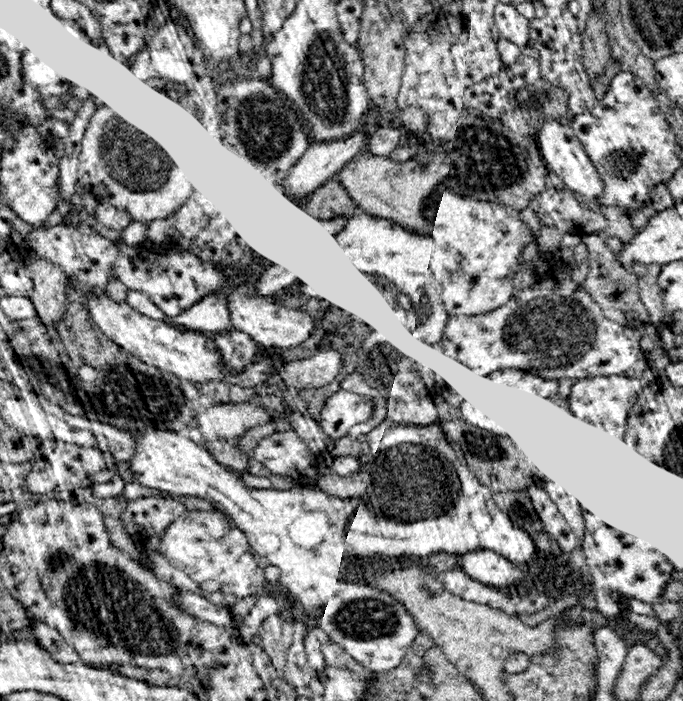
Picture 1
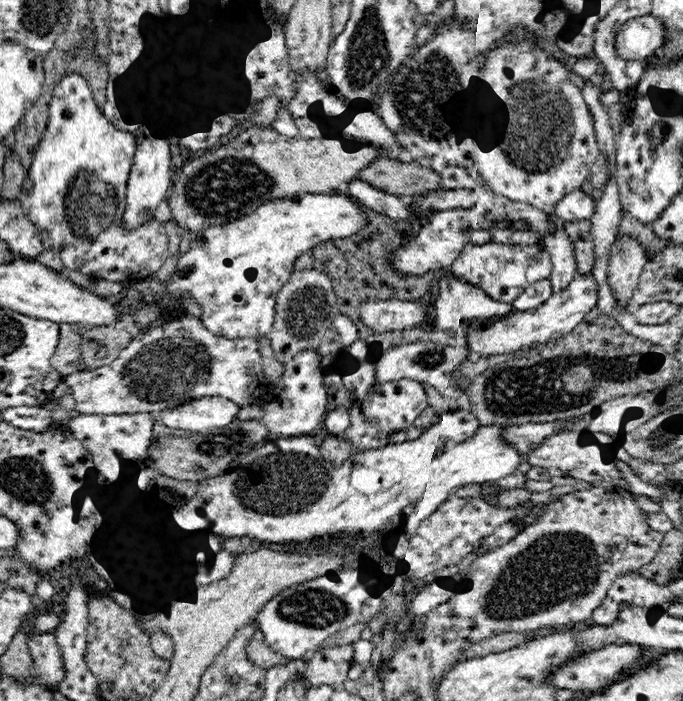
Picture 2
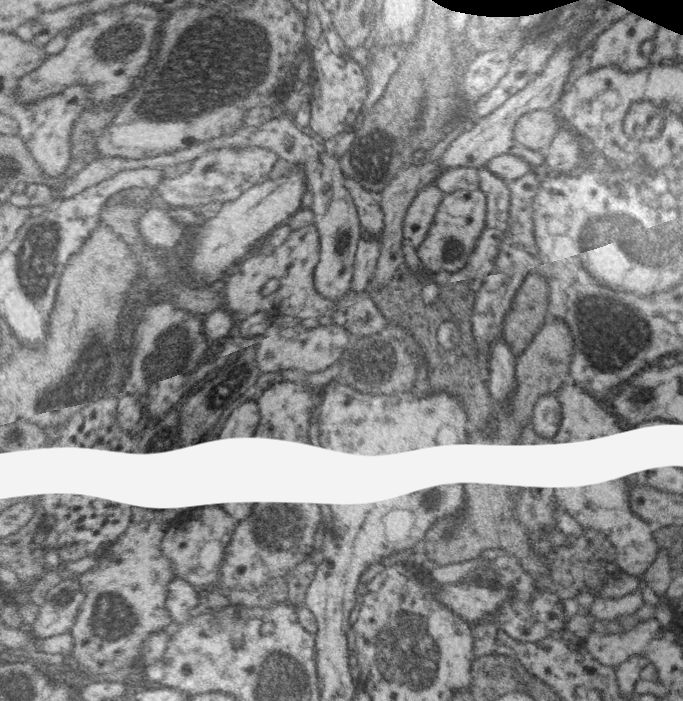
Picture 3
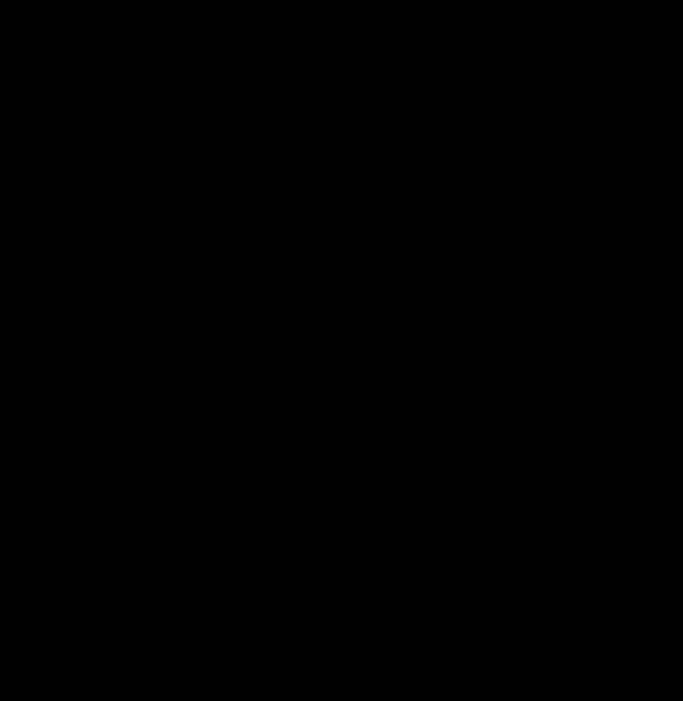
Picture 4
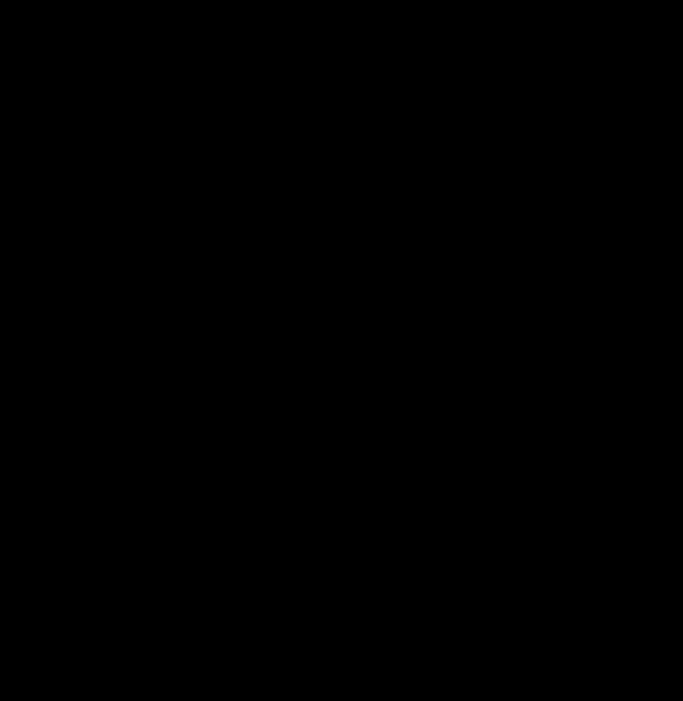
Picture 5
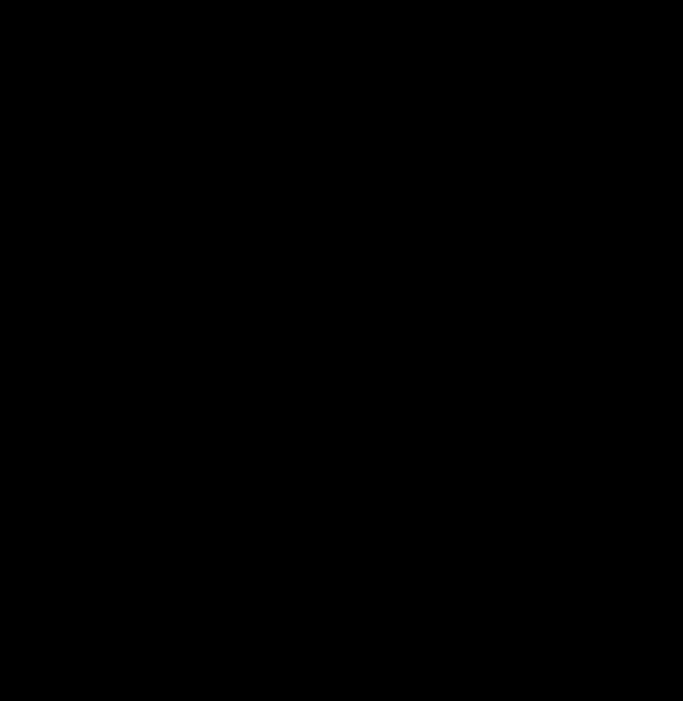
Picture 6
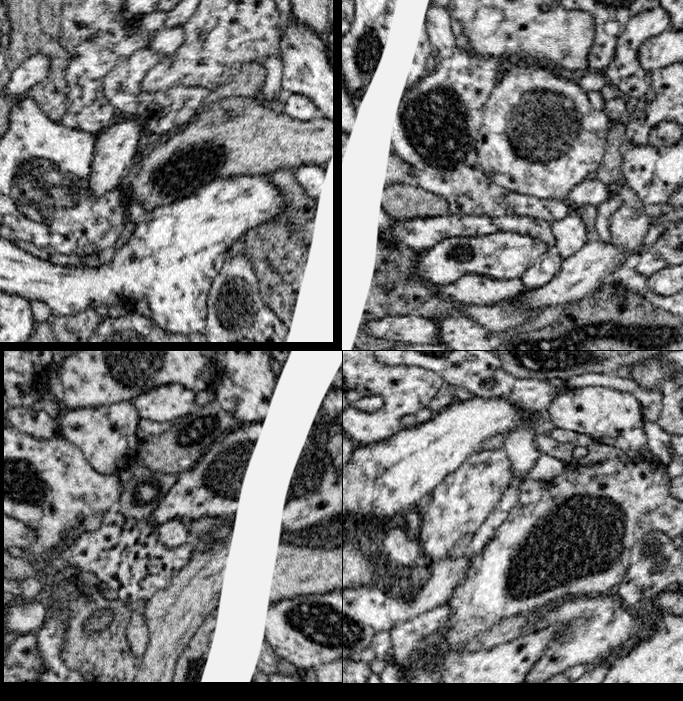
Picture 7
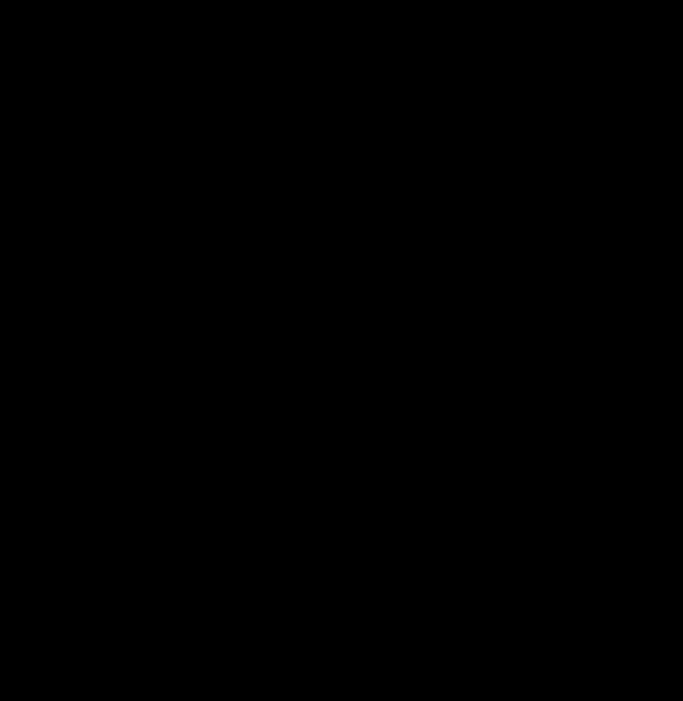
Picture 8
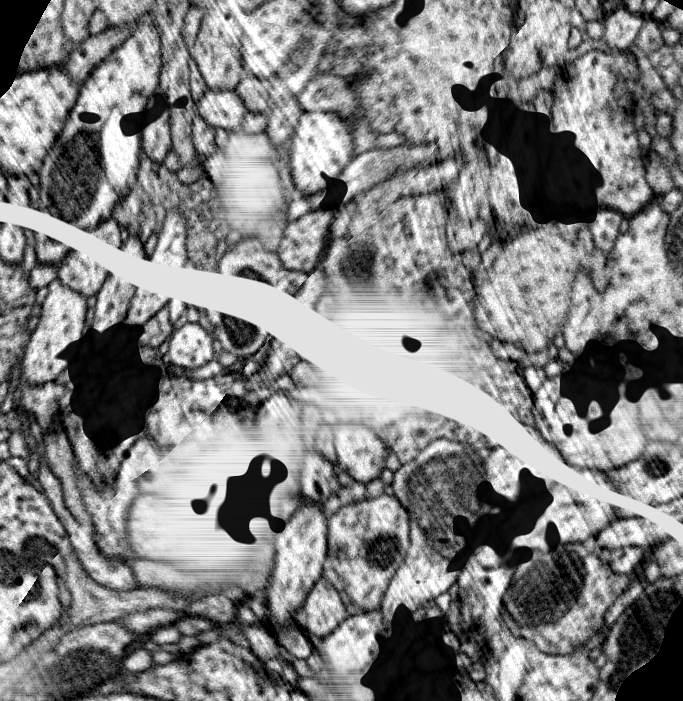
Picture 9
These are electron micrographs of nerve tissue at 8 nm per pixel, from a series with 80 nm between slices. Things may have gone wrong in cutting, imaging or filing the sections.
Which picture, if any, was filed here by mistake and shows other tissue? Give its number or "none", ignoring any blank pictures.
9

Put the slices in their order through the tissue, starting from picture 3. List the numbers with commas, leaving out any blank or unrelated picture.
3, 7, 2, 1

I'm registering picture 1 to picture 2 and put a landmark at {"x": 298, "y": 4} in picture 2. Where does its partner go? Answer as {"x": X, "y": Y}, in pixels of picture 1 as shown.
{"x": 393, "y": 14}

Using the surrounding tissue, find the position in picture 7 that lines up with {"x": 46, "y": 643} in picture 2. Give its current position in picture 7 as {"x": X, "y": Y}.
{"x": 35, "y": 637}

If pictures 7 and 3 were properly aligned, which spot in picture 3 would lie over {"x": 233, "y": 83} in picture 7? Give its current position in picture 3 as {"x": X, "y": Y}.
{"x": 532, "y": 537}

